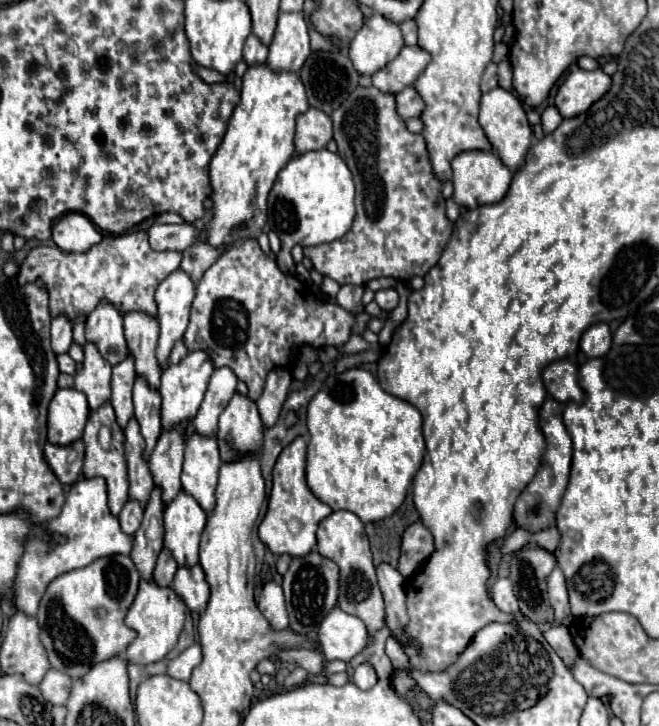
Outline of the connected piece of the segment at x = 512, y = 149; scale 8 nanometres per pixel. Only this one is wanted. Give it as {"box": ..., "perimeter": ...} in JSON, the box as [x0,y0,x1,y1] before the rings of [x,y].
{"box":[478,88,532,172],"perimeter":[[[494,88],[494,90],[486,92],[482,96],[482,102],[480,102],[478,122],[480,122],[482,130],[484,130],[484,136],[492,144],[496,156],[504,162],[504,166],[510,168],[512,172],[522,168],[522,160],[526,158],[526,152],[530,148],[530,142],[532,142],[532,132],[530,132],[526,114],[524,114],[524,110],[520,106],[520,100],[512,92],[504,90],[504,88]]]}

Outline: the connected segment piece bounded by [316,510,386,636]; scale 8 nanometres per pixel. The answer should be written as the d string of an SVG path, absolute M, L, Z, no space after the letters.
M338 510L338 512L332 512L328 518L324 518L318 524L316 536L318 536L318 552L322 556L334 560L340 566L338 606L346 614L352 614L352 616L358 616L360 620L364 620L368 634L374 636L380 628L386 626L386 620L384 620L384 600L382 600L382 592L376 582L376 570L372 564L364 524L360 522L360 518L356 514Z

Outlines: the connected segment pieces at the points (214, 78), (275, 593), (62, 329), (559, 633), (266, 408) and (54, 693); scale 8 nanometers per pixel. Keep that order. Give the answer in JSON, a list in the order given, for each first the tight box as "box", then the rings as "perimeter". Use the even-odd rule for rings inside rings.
[{"box":[195,65,226,84],"perimeter":[[[196,65],[195,67],[196,74],[208,84],[224,82],[226,81],[226,76],[222,76],[219,72],[215,70],[204,68],[202,66]]]},{"box":[258,580,288,630],"perimeter":[[[274,580],[266,582],[260,600],[258,600],[258,608],[264,614],[264,618],[272,624],[274,630],[284,630],[288,626],[288,612],[286,612],[286,604],[284,604],[284,594],[282,594],[282,586]]]},{"box":[52,316,72,354],"perimeter":[[[58,316],[52,320],[52,350],[54,354],[64,354],[68,352],[72,344],[72,324],[66,316]]]},{"box":[544,626,578,668],"perimeter":[[[552,626],[548,628],[544,634],[544,640],[554,648],[554,652],[562,658],[562,662],[572,668],[574,666],[574,660],[578,660],[578,648],[574,646],[572,642],[572,636],[568,632],[566,626]]]},{"box":[256,368,292,428],"perimeter":[[[274,368],[268,378],[266,378],[266,386],[262,396],[256,400],[258,412],[262,416],[262,422],[266,428],[272,428],[278,420],[278,412],[282,410],[282,404],[288,396],[288,388],[290,388],[292,376],[288,368]]]},{"box":[38,670,72,706],"perimeter":[[[48,670],[38,688],[46,702],[50,702],[54,706],[64,706],[68,700],[68,694],[70,694],[70,684],[72,684],[70,676],[62,674],[58,670]]]}]

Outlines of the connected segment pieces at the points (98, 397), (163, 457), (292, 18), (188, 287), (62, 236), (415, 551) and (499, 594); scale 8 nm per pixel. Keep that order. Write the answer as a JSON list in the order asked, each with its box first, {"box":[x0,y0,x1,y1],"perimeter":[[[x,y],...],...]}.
[{"box":[74,344,112,410],"perimeter":[[[94,344],[84,346],[84,368],[74,376],[74,388],[88,398],[90,410],[100,408],[110,400],[112,366],[100,356]]]},{"box":[148,426,184,504],"perimeter":[[[184,426],[174,428],[170,432],[162,432],[158,444],[148,460],[150,474],[154,484],[162,488],[162,502],[170,504],[174,496],[182,490],[180,474],[182,474],[182,458],[184,458]]]},{"box":[268,12,310,72],"perimeter":[[[302,12],[280,14],[274,40],[268,46],[268,68],[274,72],[298,72],[310,56],[308,24]]]},{"box":[156,270,194,370],"perimeter":[[[182,270],[172,272],[156,290],[158,304],[158,324],[160,324],[160,340],[156,348],[158,362],[162,370],[168,368],[170,348],[184,336],[188,326],[188,314],[194,300],[194,282]]]},{"box":[52,212,102,252],"perimeter":[[[70,212],[54,224],[52,240],[66,252],[88,252],[102,240],[102,234],[96,230],[88,216]]]},{"box":[398,522,434,578],"perimeter":[[[414,522],[412,526],[406,528],[406,532],[402,536],[402,548],[400,550],[402,550],[402,554],[400,554],[398,572],[404,578],[408,578],[414,572],[418,572],[422,568],[422,564],[434,552],[432,532],[422,522]]]},{"box":[490,578,518,612],"perimeter":[[[498,578],[490,586],[490,598],[502,612],[518,612],[518,600],[512,592],[512,584],[508,578]]]}]

